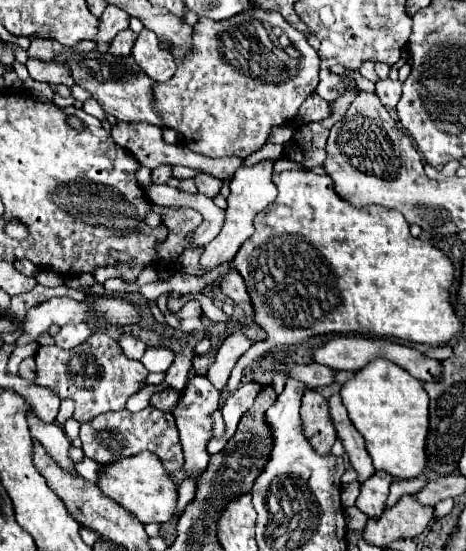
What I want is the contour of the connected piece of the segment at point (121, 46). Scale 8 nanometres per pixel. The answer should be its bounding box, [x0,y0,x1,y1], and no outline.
[110,29,138,57]

